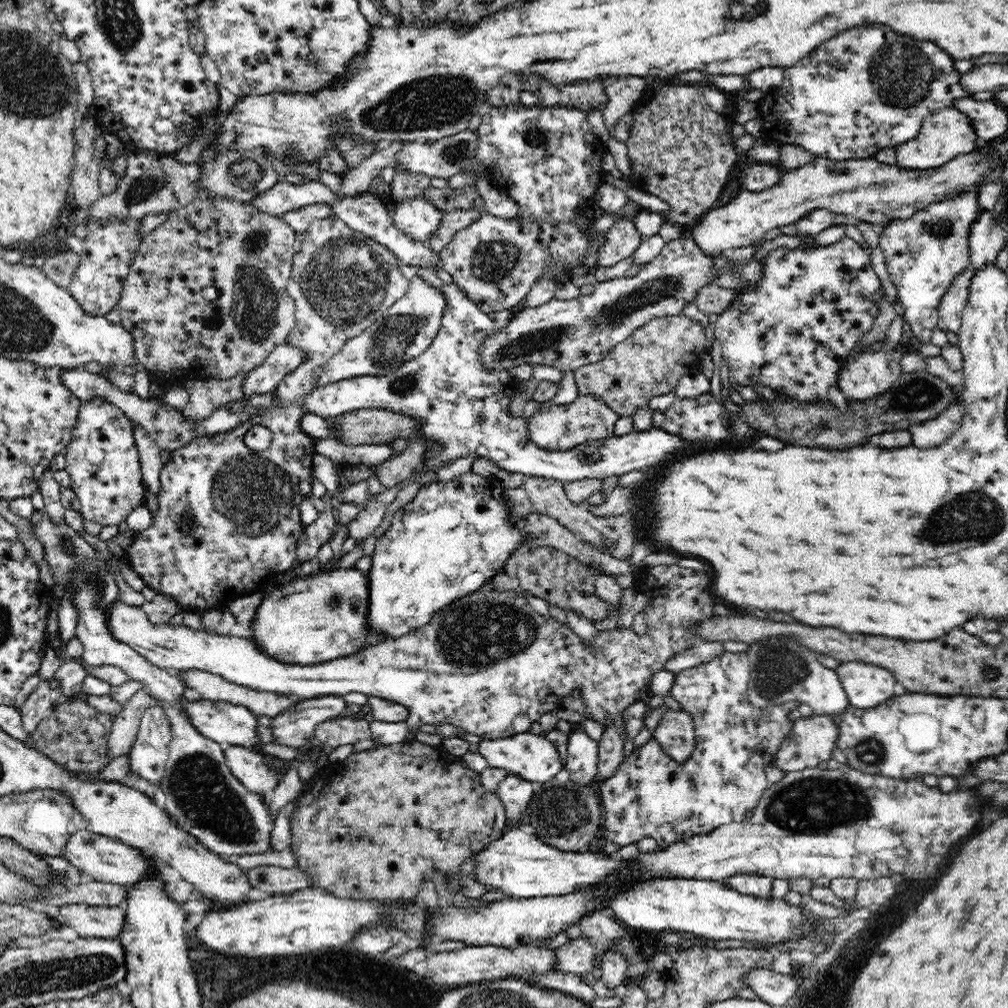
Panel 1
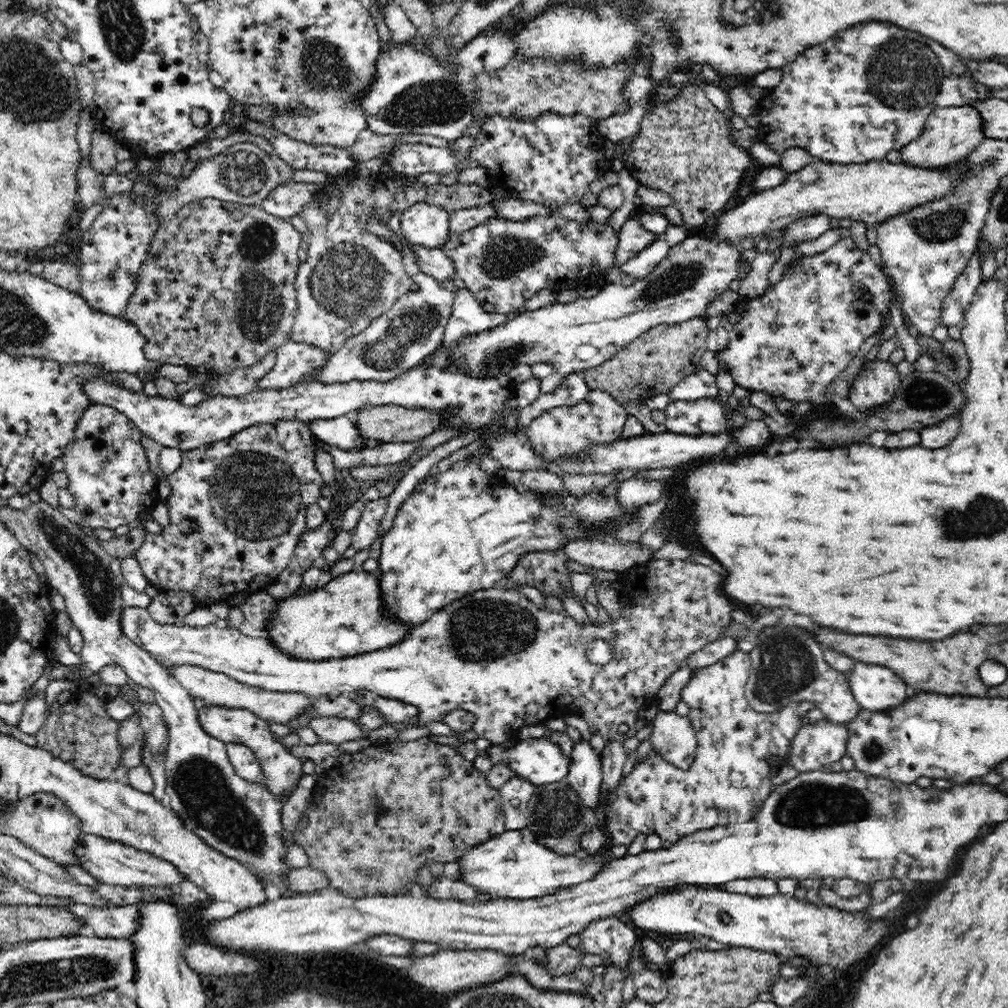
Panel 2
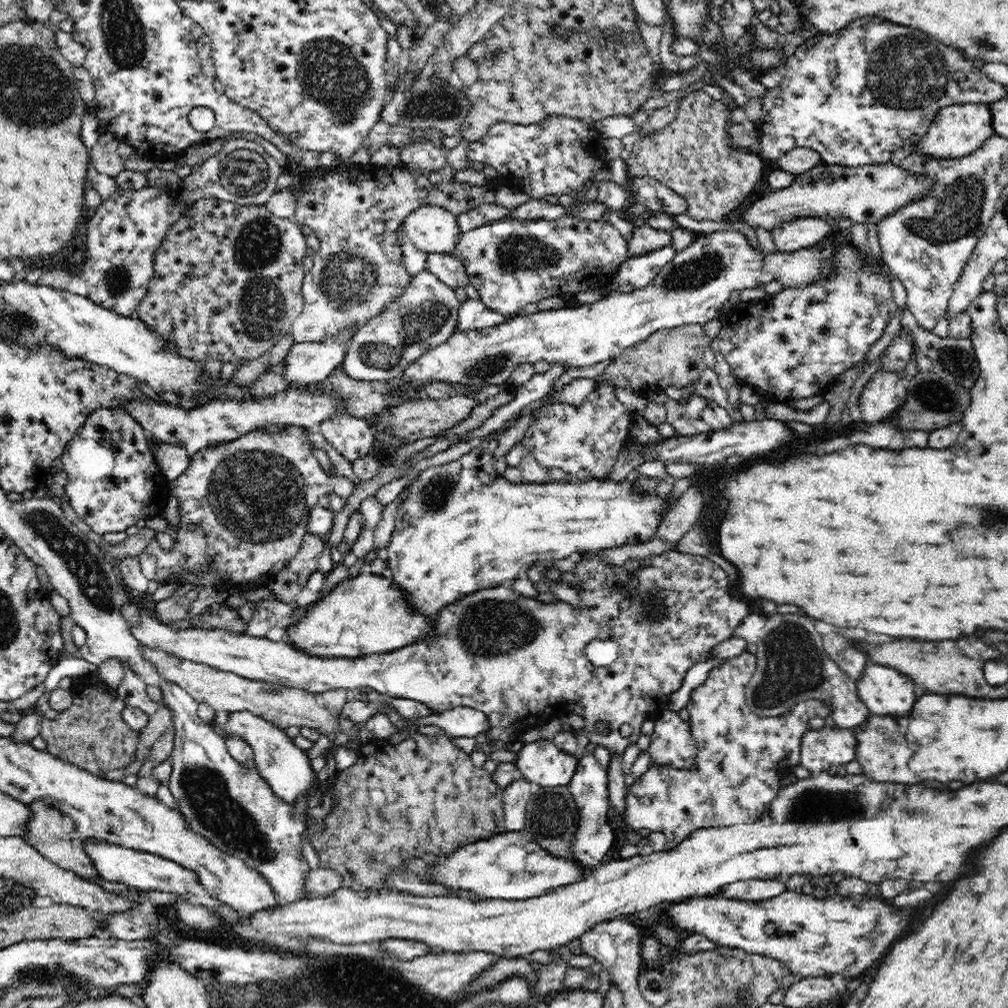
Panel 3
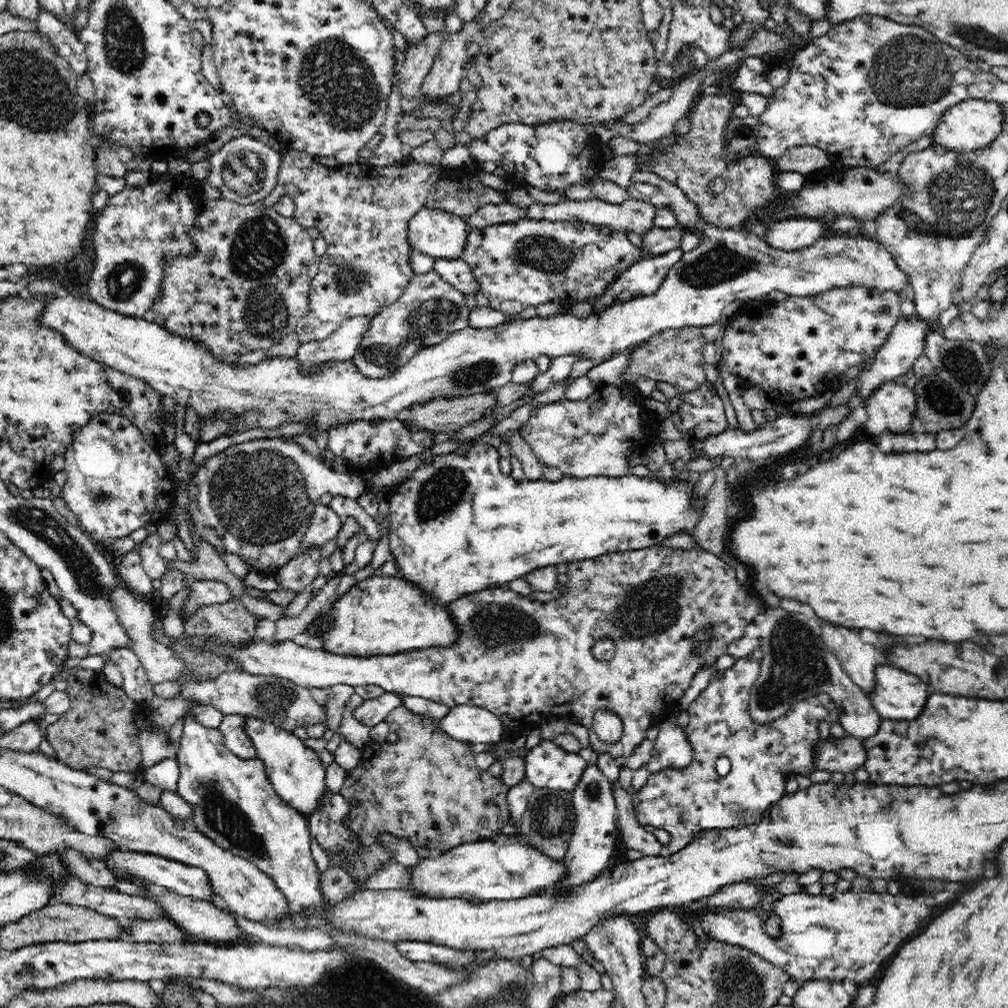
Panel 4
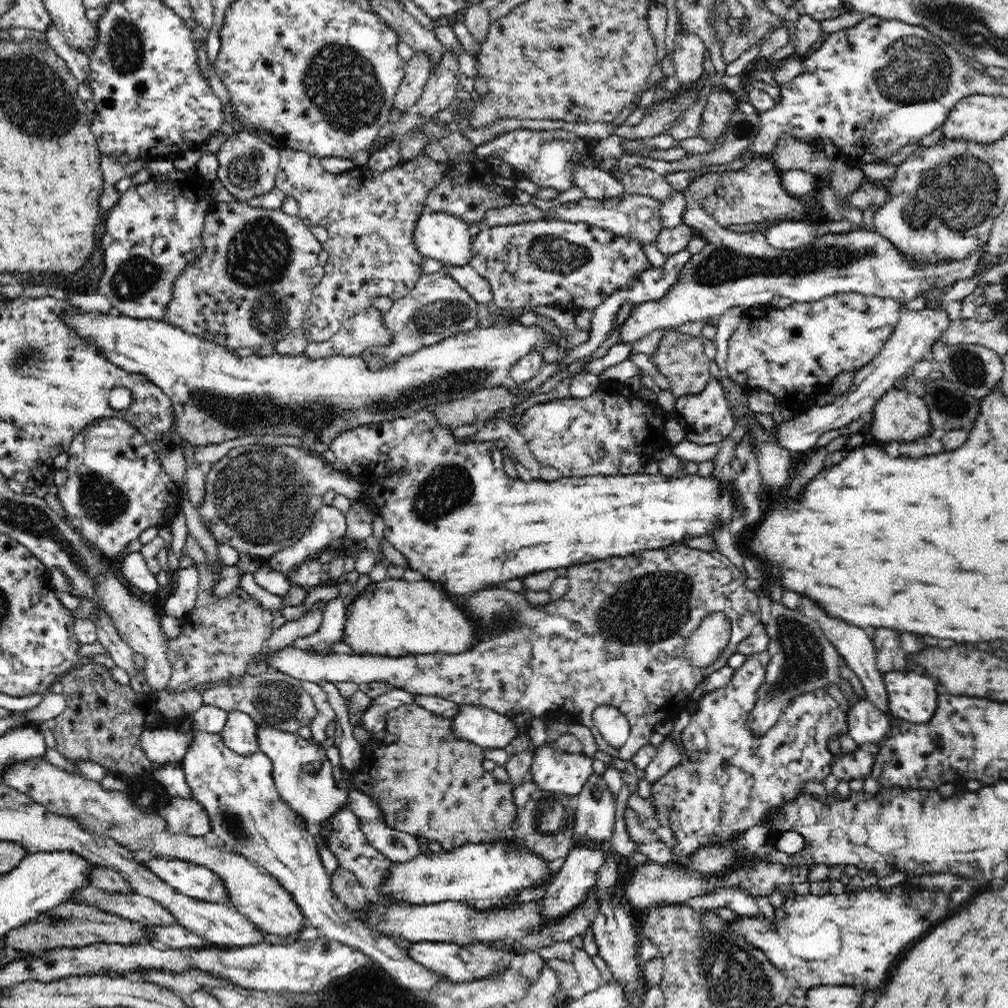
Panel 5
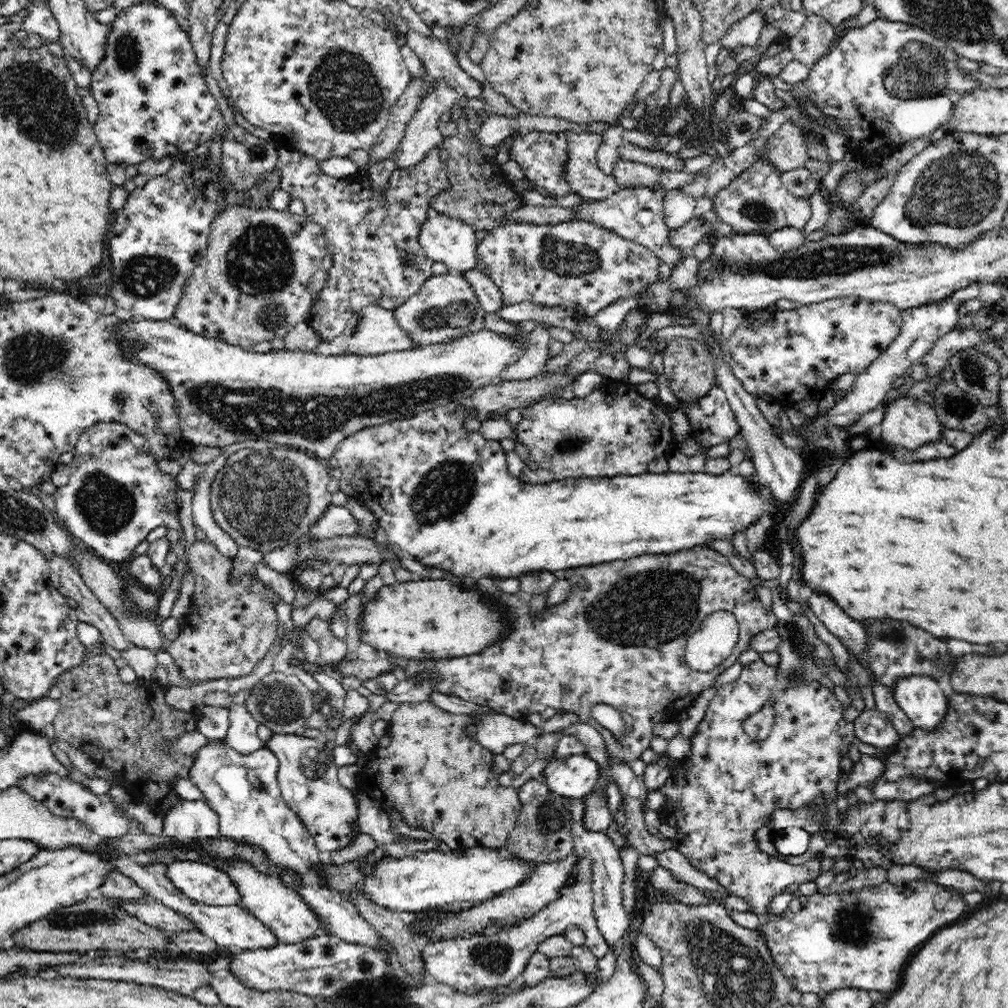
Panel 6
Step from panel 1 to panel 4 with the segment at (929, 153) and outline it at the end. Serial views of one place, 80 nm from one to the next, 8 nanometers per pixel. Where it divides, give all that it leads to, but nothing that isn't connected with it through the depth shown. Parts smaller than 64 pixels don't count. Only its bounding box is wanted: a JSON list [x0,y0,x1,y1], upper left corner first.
[932,98,1003,153]

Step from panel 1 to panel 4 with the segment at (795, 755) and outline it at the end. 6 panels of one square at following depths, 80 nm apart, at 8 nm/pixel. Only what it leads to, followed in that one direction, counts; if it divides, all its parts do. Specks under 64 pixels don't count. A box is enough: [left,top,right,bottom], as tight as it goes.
[816,734,866,775]

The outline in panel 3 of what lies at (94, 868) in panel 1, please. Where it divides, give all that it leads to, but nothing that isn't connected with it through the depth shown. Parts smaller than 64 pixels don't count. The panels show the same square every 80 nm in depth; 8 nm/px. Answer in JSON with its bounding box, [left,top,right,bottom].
[83,839,200,894]

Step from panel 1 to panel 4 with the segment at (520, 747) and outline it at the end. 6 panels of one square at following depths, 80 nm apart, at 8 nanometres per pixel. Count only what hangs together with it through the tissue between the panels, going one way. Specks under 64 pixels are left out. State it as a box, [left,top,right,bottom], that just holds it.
[526,739,587,793]

